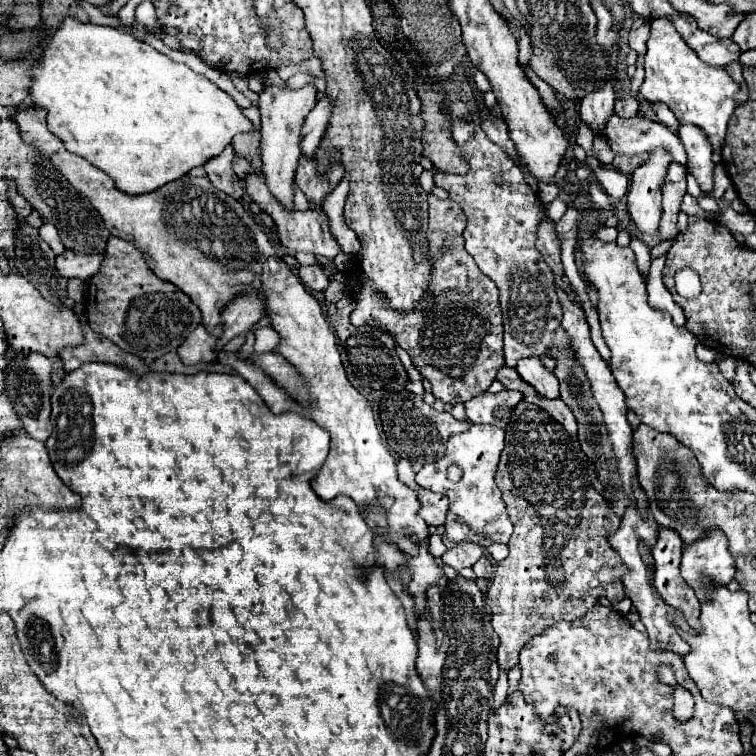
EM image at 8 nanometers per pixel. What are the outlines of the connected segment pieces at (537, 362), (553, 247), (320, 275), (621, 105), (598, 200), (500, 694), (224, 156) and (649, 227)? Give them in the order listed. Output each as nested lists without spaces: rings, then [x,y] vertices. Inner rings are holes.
[[[526,356],[520,358],[516,364],[516,372],[520,374],[520,378],[524,378],[530,386],[534,386],[538,390],[538,394],[542,394],[544,398],[558,398],[558,378],[554,376],[554,372],[550,372],[540,356]]]
[[[548,212],[544,214],[544,220],[542,220],[542,224],[538,226],[536,248],[538,248],[538,252],[546,258],[548,266],[552,268],[554,278],[556,278],[556,284],[562,284],[562,280],[568,280],[568,278],[564,276],[564,272],[562,272],[562,262],[560,262],[560,242],[558,242],[554,224],[548,222]]]
[[[312,264],[312,266],[300,266],[298,270],[298,276],[300,280],[312,288],[312,290],[318,290],[318,292],[324,292],[330,284],[330,280],[326,278],[326,274],[322,272],[322,266],[320,264]]]
[[[626,94],[622,98],[616,100],[616,114],[624,116],[624,118],[632,118],[638,114],[638,102],[632,94]]]
[[[592,184],[592,186],[590,186],[590,196],[592,196],[592,204],[594,204],[596,208],[602,208],[602,210],[614,210],[614,206],[612,206],[608,194],[606,194],[598,184]]]
[[[500,670],[500,676],[496,682],[496,692],[494,692],[494,708],[498,708],[506,700],[506,694],[508,694],[508,672]]]
[[[226,146],[222,154],[214,156],[212,160],[208,160],[204,164],[204,170],[208,174],[208,180],[214,184],[214,188],[218,188],[224,194],[240,200],[244,190],[242,190],[234,170],[232,170],[232,160],[234,160],[234,148]]]
[[[656,148],[650,154],[650,160],[638,166],[632,174],[628,198],[628,214],[634,226],[642,234],[656,234],[658,222],[662,216],[662,196],[660,186],[666,176],[666,164],[670,164],[672,156],[664,148]]]

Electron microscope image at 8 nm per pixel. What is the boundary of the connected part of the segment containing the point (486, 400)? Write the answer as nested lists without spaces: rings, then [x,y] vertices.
[[[502,390],[498,394],[482,392],[474,396],[472,400],[464,402],[466,416],[474,424],[494,424],[498,428],[506,428],[510,422],[510,416],[518,402],[522,402],[522,392],[516,390]]]

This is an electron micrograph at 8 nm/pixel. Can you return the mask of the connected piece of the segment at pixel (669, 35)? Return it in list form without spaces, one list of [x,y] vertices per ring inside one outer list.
[[[658,18],[650,22],[648,52],[644,56],[646,78],[640,86],[640,94],[648,102],[666,104],[680,122],[698,126],[710,140],[714,152],[720,152],[724,146],[728,120],[736,110],[736,92],[740,86],[726,74],[724,68],[710,66],[698,58],[698,54],[682,40],[670,20]]]

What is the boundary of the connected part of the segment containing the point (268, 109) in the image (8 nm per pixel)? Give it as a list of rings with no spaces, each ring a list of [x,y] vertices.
[[[266,84],[260,92],[260,116],[262,116],[262,170],[266,172],[266,182],[270,184],[270,192],[278,196],[280,204],[292,204],[294,198],[294,174],[298,160],[302,156],[300,142],[302,142],[302,126],[306,116],[318,102],[318,92],[314,84],[302,86],[298,90],[284,86]]]

